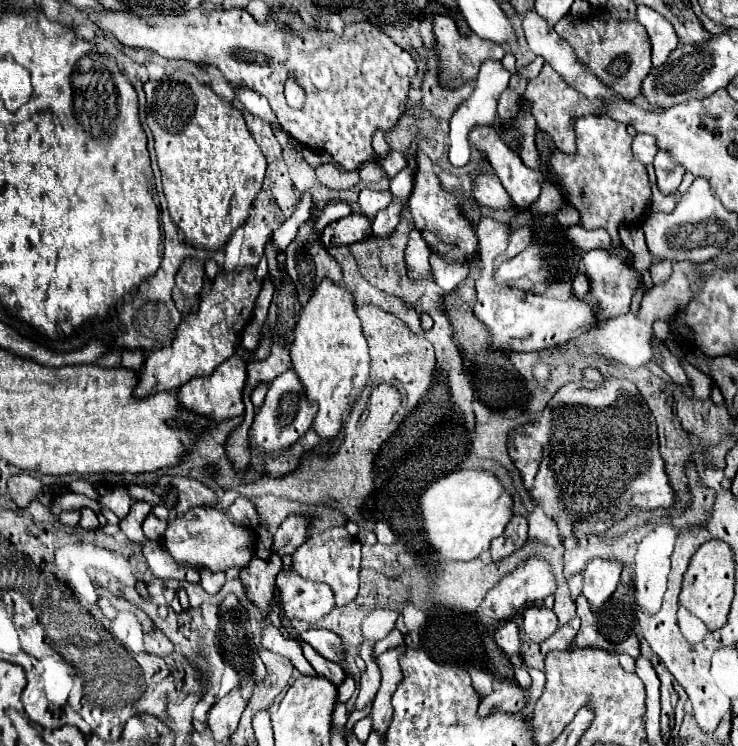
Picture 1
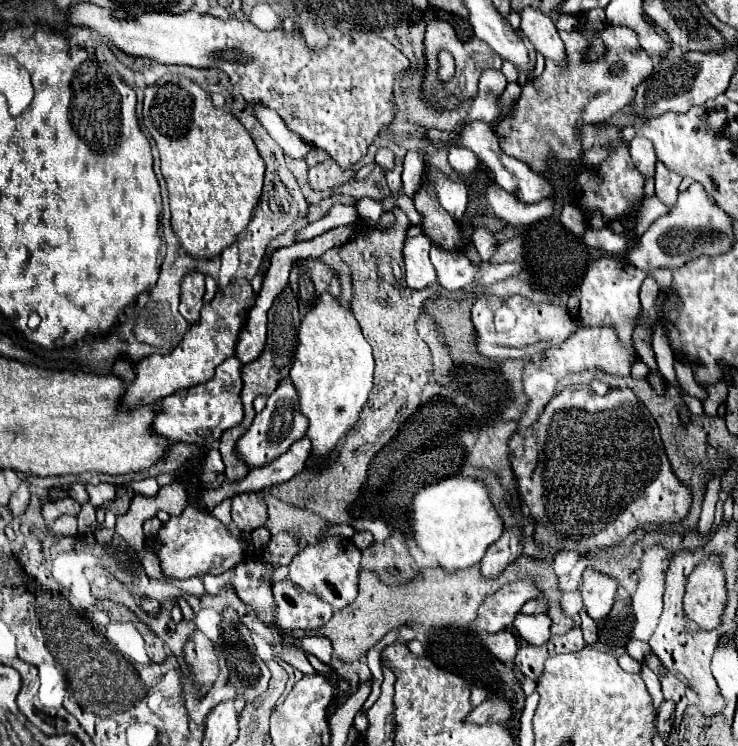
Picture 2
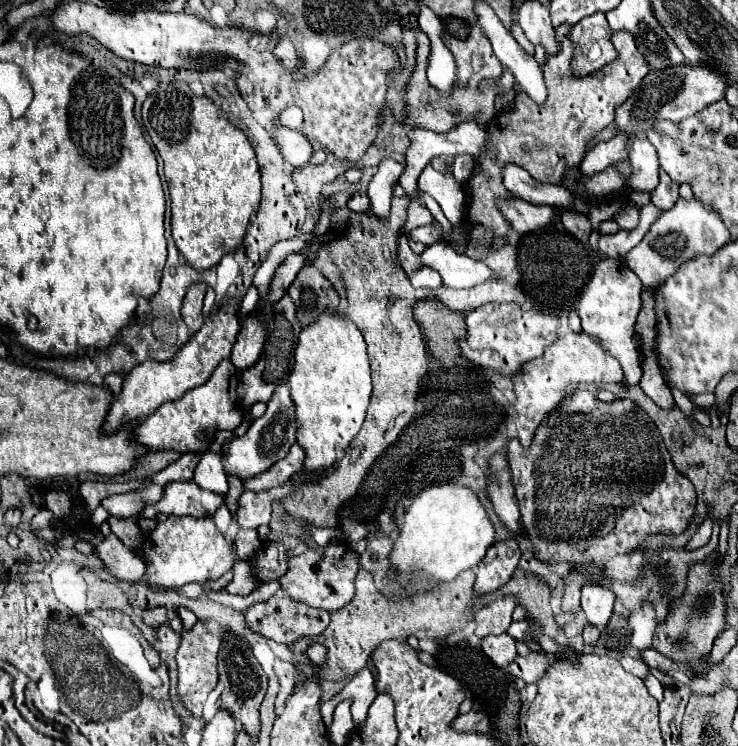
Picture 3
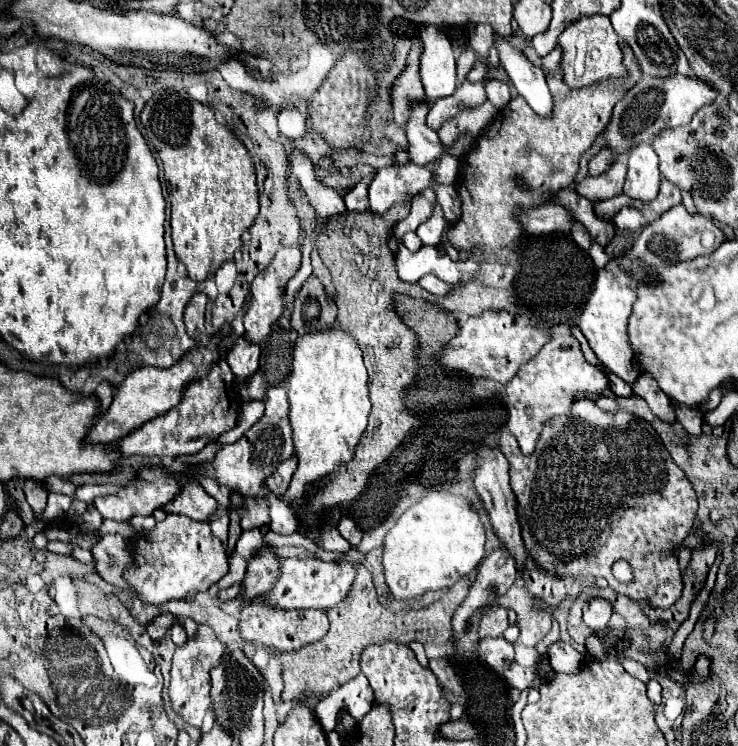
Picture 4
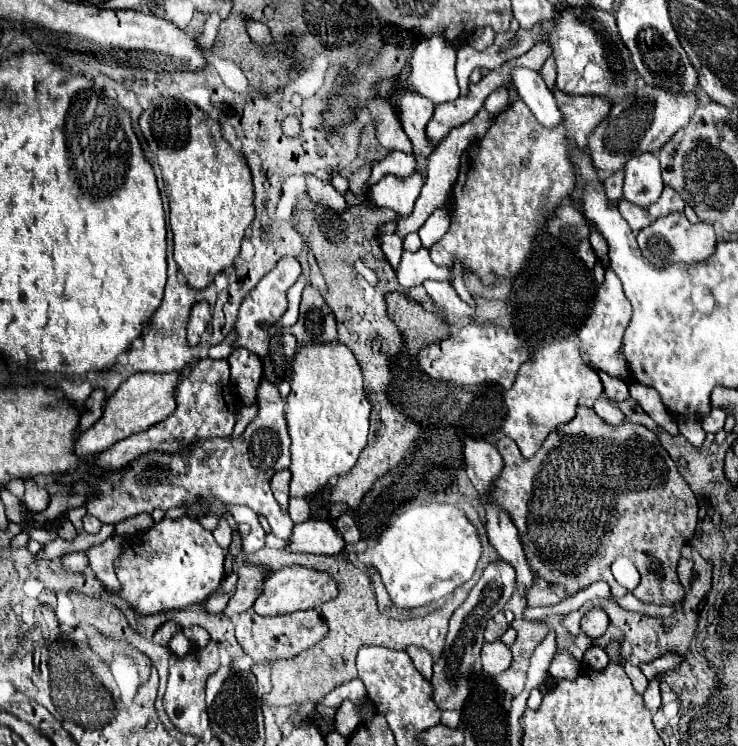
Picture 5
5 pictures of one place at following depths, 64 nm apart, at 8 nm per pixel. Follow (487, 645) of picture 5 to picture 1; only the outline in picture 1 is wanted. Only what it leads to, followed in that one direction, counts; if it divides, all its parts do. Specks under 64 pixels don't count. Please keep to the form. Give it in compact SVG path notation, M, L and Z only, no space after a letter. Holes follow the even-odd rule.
M504 620L496 632L494 632L494 640L496 644L504 650L504 654L510 658L510 656L516 656L520 652L520 646L522 646L522 640L520 640L520 628L514 620Z

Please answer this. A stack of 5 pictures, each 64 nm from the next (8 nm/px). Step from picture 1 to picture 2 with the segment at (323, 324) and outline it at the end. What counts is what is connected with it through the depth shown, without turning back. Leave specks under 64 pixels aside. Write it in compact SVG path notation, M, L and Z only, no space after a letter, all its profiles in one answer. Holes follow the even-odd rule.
M322 292L312 310L302 318L300 330L298 330L298 346L294 354L294 364L290 370L290 378L296 384L300 392L300 406L304 416L308 416L308 432L306 436L312 440L312 450L318 456L326 456L338 440L356 424L362 404L366 404L370 390L372 390L372 370L374 370L374 358L372 348L366 342L352 310L342 304L340 298L332 296L330 292Z

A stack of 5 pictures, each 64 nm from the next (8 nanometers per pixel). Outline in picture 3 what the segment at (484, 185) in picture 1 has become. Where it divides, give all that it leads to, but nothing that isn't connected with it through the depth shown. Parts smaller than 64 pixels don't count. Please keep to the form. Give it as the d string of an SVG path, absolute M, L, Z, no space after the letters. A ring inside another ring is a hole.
M498 198L496 200L496 206L502 212L502 216L508 220L508 224L518 234L540 230L554 216L552 206L548 204L528 204L524 200L520 200L520 198Z

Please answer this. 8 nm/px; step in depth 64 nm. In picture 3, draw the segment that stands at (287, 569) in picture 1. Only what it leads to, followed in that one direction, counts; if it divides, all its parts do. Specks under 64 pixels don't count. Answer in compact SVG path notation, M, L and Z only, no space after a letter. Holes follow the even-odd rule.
M278 588L278 592L268 602L250 606L244 614L246 614L248 626L254 632L260 632L262 636L272 638L276 642L284 642L284 644L294 644L300 636L316 636L316 634L324 632L324 628L330 622L330 614L328 612L324 612L322 608L308 606L304 602L294 602L292 598L288 598L284 588Z

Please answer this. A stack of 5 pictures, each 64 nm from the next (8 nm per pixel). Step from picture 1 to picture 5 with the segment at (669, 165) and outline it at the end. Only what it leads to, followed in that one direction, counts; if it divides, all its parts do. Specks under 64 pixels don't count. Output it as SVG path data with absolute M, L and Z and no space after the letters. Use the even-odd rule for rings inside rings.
M664 186L662 196L648 206L648 214L652 218L668 216L668 212L676 212L676 210L684 210L684 200L680 200L680 194L670 186Z

